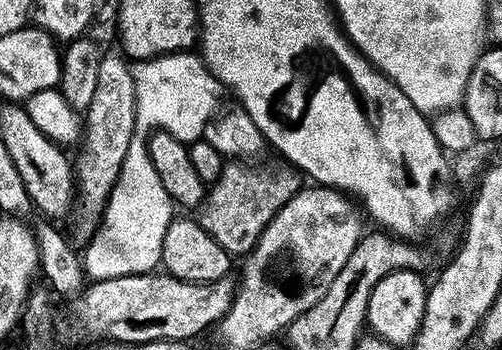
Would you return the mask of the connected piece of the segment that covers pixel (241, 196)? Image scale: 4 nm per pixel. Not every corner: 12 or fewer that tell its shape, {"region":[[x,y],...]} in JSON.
{"region":[[222,166],[197,210],[219,239],[256,239],[300,189],[295,170]]}

